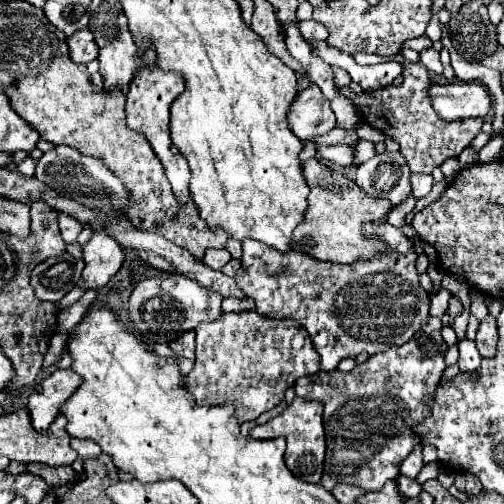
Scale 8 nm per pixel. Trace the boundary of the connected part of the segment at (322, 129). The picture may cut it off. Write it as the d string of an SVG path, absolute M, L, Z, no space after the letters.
M311 84L295 98L295 104L289 108L287 118L289 128L303 142L315 136L323 136L337 126L331 104L317 84Z

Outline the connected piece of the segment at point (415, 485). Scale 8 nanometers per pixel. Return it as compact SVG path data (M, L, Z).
M399 476L399 486L401 486L401 492L407 496L407 498L415 498L421 494L421 482L417 480L407 480L405 476Z

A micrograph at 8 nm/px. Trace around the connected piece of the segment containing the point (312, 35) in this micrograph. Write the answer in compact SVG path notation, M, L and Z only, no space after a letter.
M307 20L307 22L299 22L299 28L301 28L301 34L305 40L327 40L327 30L323 24L315 22L315 20Z

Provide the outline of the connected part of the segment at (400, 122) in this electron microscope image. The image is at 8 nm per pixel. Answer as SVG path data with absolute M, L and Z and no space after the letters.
M403 64L403 84L401 86L387 86L381 88L379 92L363 92L363 94L353 94L351 88L339 88L341 94L349 96L353 104L357 106L359 114L367 124L373 128L379 128L383 134L391 136L401 144L401 154L405 156L411 172L421 172L421 174L431 174L433 168L441 166L447 158L459 156L469 142L481 132L483 120L455 120L447 124L447 120L439 120L435 110L431 108L427 100L427 84L431 82L427 68L421 64Z

